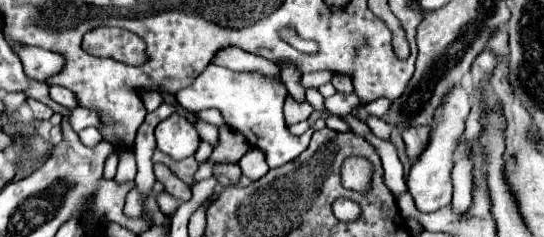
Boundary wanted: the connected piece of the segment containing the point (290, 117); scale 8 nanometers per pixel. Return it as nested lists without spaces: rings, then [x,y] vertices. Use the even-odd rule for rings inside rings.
[[[290,96],[286,98],[286,104],[284,104],[284,118],[286,118],[286,124],[288,124],[288,126],[308,120],[308,116],[310,116],[312,111],[313,107],[308,104],[308,102],[298,104],[298,102],[294,102]]]

